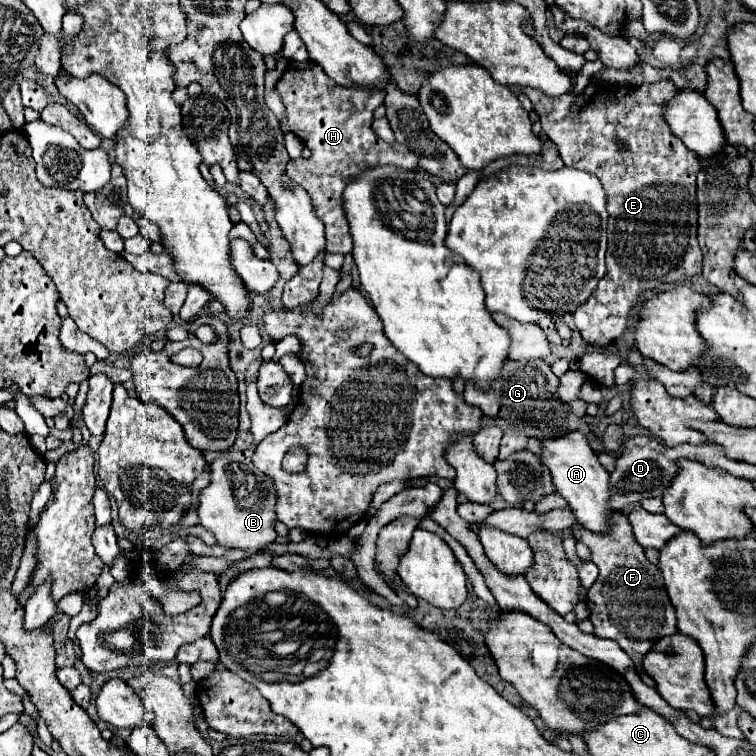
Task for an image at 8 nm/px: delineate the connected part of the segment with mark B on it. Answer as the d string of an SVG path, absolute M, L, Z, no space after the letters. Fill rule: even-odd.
M229 450L217 454L209 464L211 484L203 488L199 498L199 522L209 530L217 544L225 550L241 550L245 554L263 554L277 540L275 532L275 486L251 462L251 450Z

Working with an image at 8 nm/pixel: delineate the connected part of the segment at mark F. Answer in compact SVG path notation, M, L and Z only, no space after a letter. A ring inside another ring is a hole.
M615 514L611 522L615 526L607 534L595 534L585 528L579 528L575 532L577 538L591 548L591 560L599 568L599 576L587 592L587 608L591 612L589 618L595 626L595 634L601 638L617 640L619 646L635 662L635 668L641 680L647 686L655 686L653 678L643 670L641 662L643 662L643 656L653 648L653 644L659 638L677 632L675 612L665 592L663 576L659 568L647 560L643 546L637 544L627 516Z

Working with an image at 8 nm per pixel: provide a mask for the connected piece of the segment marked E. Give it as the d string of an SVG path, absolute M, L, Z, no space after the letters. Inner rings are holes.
M591 80L587 84L587 88L575 96L573 92L567 92L559 98L551 98L551 96L545 96L543 92L539 90L533 90L533 88L519 88L519 92L523 92L531 102L533 102L533 110L539 114L539 122L543 126L543 132L549 136L549 140L555 142L565 166L569 168L575 168L575 170L583 170L583 172L591 172L593 176L597 176L607 192L607 212L609 212L609 224L607 224L607 234L609 234L609 246L607 246L607 272L605 276L599 280L599 286L597 290L591 294L591 298L581 304L575 312L573 312L573 320L575 320L575 326L579 328L581 336L591 344L591 346L599 346L599 348L605 348L609 346L613 340L617 340L619 336L623 336L623 332L627 330L629 326L629 314L631 310L639 304L639 298L649 292L649 290L667 290L669 286L673 286L675 282L679 280L687 280L687 278L693 278L697 274L701 274L701 268L703 268L703 252L697 244L697 184L695 184L695 178L699 174L699 168L701 168L701 162L697 158L695 152L691 152L671 130L667 130L667 120L663 118L663 110L667 110L667 102L679 92L677 86L671 82L671 80L659 80L659 82L653 82L653 84L641 84L641 86L611 86L611 84L603 84L603 82L595 82ZM615 140L621 140L627 144L627 152L619 152L617 150L617 144Z

